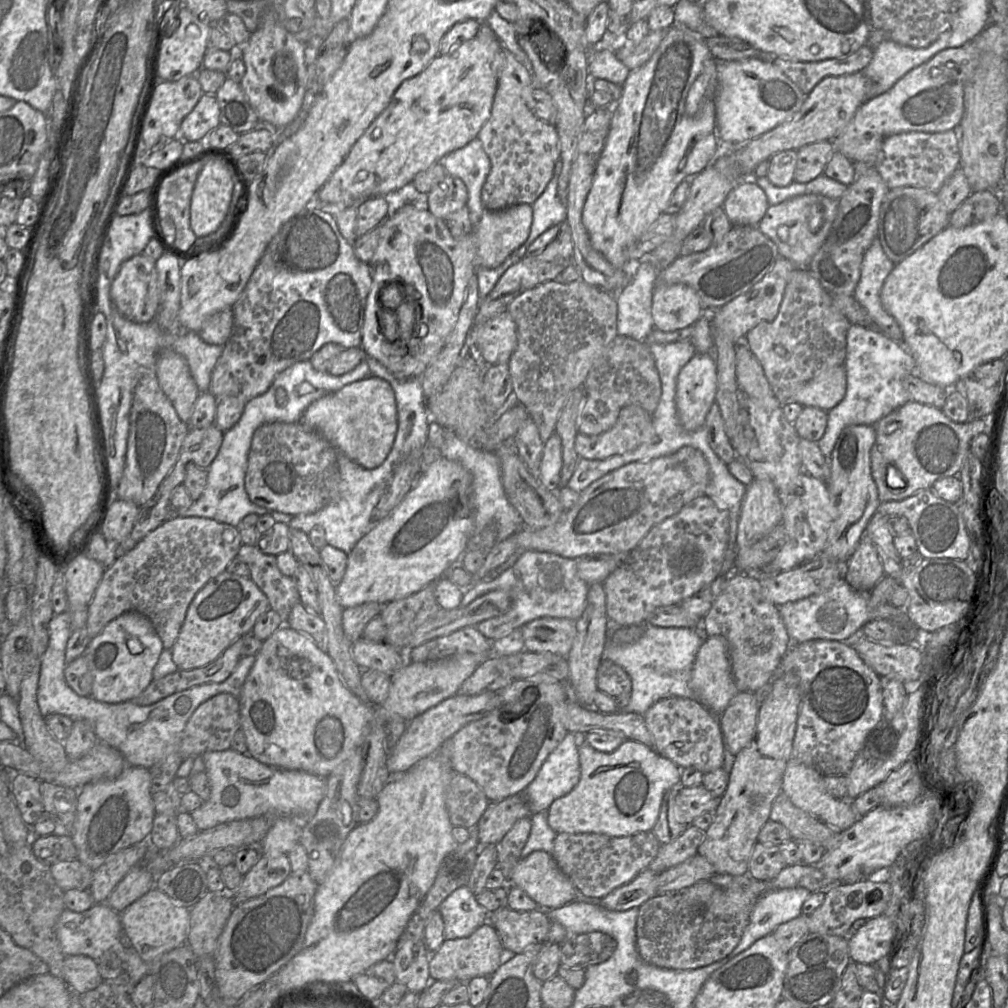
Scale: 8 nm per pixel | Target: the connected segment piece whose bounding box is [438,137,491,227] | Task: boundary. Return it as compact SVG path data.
M475 137L464 147L444 157L440 163L446 173L460 178L468 192L467 208L472 227L476 226L485 208L481 200L481 190L491 170L491 162L485 153L482 142Z

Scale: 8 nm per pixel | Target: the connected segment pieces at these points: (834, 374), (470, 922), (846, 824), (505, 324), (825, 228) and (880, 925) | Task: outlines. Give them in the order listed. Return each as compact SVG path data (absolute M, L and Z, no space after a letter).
M844 365L832 367L806 383L794 395L793 401L803 407L812 406L829 411L839 404L847 390Z
M467 887L455 889L438 907L444 923L444 940L470 936L479 926L488 922L489 914Z
M791 758L786 766L781 791L791 802L803 811L813 815L818 820L831 827L835 832L850 828L860 817L853 810L851 801L838 800L829 795L824 786L824 776L815 769Z
M508 310L470 330L476 352L487 364L507 362L517 347L517 329Z
M821 194L795 196L779 204L769 205L756 226L776 244L779 256L793 262L796 268L807 268L829 233L838 204L839 200Z
M881 914L871 919L855 933L848 936L848 951L851 962L873 965L886 957L894 940L894 923Z

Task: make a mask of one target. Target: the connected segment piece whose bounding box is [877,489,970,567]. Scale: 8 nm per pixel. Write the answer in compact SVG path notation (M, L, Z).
M931 489L920 490L901 501L883 502L877 511L888 516L904 516L909 521L911 533L917 543L918 552L902 559L904 567L917 565L922 557L968 559L970 538L958 506L938 497Z

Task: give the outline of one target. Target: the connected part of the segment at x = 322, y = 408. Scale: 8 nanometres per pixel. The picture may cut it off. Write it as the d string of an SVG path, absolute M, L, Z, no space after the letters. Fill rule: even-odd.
M368 376L327 394L310 404L300 420L346 456L365 469L378 467L389 454L397 432L397 406L392 386Z

